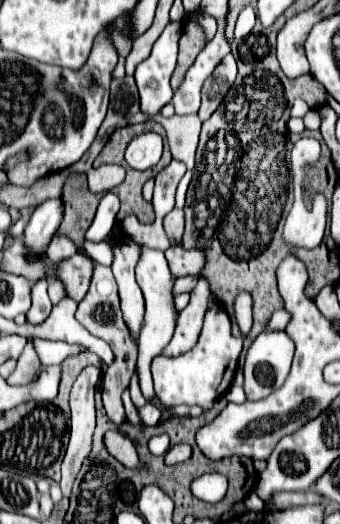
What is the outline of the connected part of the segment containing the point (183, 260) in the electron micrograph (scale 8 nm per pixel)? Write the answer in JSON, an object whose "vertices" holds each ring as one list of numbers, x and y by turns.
{"vertices":[[175,247,175,251,167,253,167,261,169,261,171,275,177,279,185,275,199,275,201,265,205,263,205,257,201,249,187,251,183,247]]}

